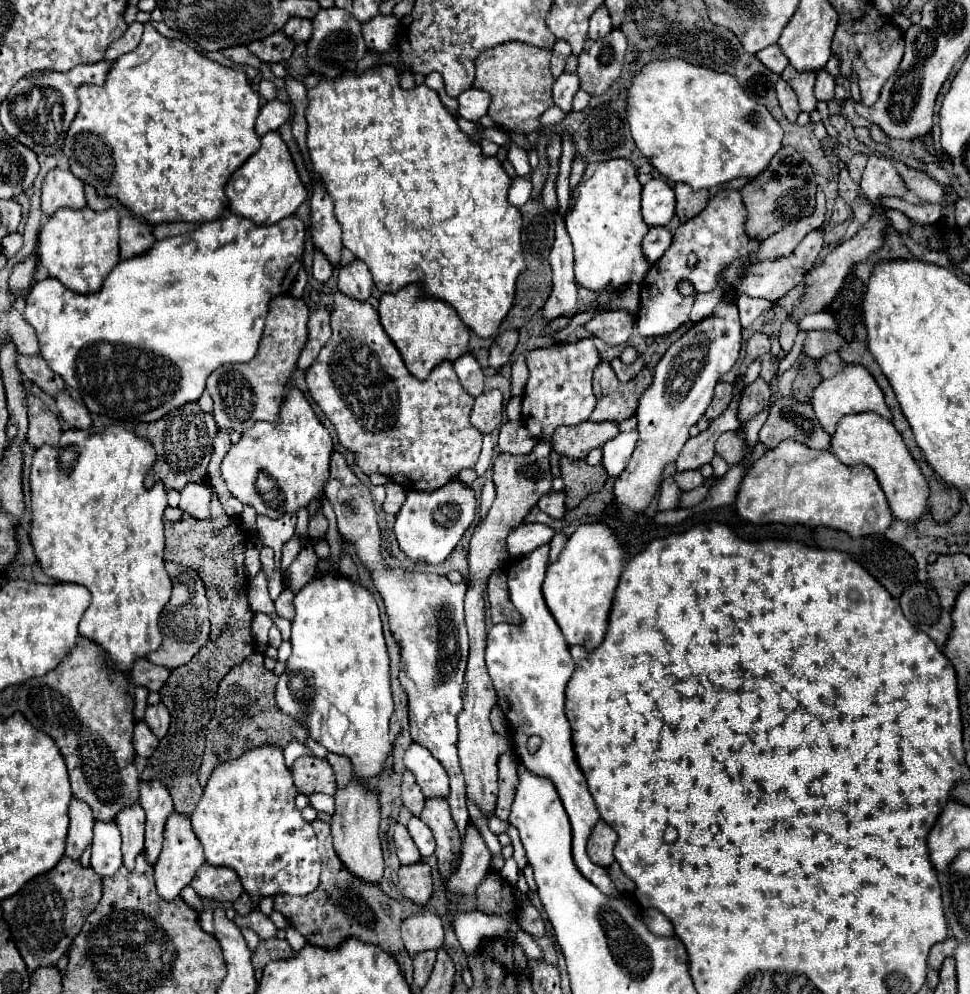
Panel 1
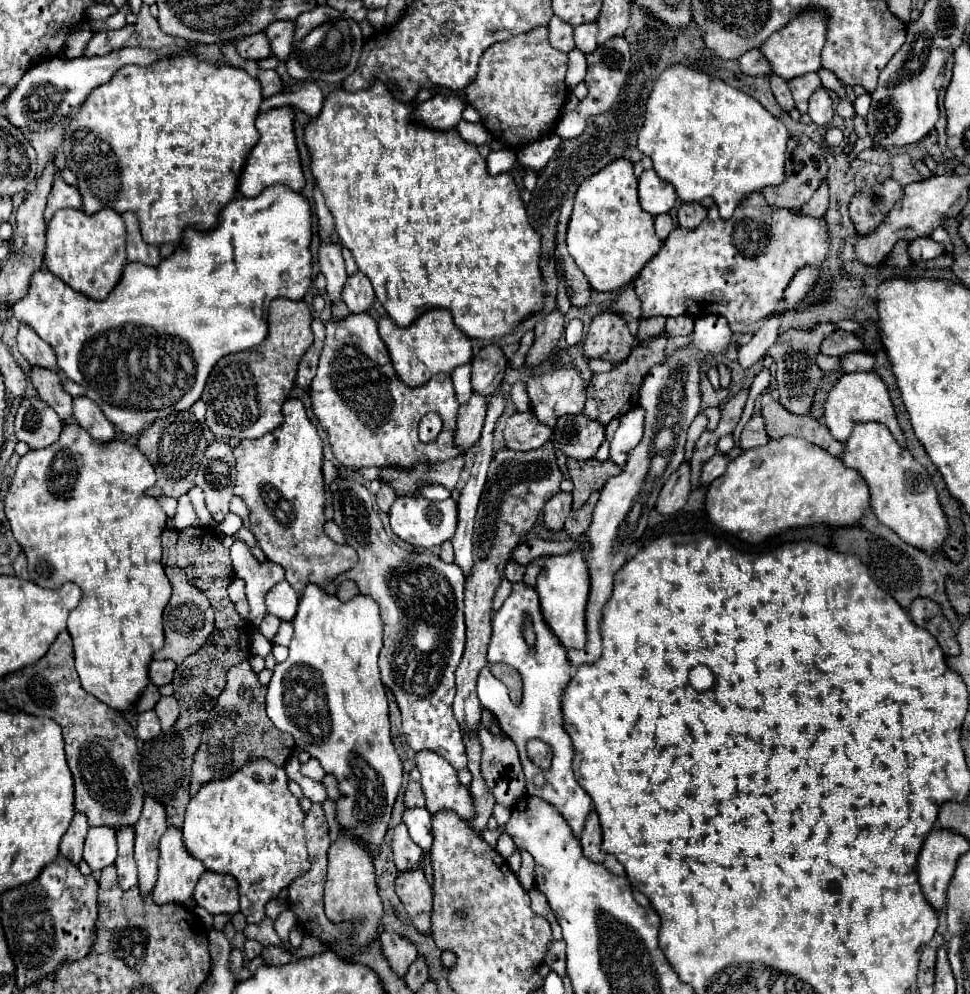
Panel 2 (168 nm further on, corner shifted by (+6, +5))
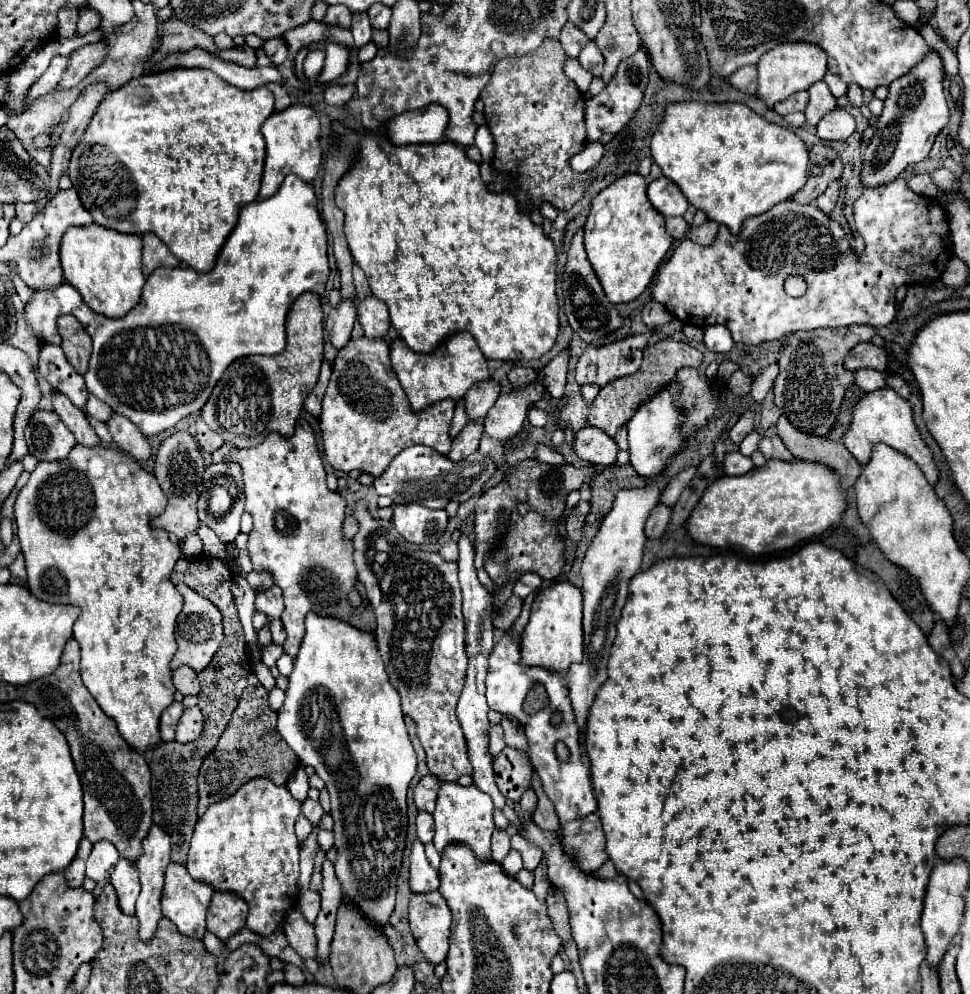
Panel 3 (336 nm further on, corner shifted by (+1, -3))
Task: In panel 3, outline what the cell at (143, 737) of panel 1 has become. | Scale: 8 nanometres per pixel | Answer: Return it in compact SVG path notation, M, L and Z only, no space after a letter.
M174 702L172 706L168 706L162 712L162 718L160 718L160 740L162 742L172 742L174 740L174 730L176 730L178 718L182 716L182 710L184 710L184 706L180 702Z

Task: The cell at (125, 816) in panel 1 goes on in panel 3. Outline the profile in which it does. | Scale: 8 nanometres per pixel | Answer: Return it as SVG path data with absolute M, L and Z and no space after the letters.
M120 858L116 864L116 870L110 876L112 886L118 894L118 904L124 914L134 914L134 904L140 894L140 878L138 868L128 858Z

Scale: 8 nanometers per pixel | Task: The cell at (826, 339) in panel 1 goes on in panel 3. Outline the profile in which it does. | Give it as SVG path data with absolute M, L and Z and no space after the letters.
M860 342L860 346L854 346L850 354L846 354L844 364L848 370L858 368L872 368L872 370L886 370L886 352L872 342Z

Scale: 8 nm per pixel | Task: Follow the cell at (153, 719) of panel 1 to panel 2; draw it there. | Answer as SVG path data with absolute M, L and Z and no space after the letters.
M163 696L157 702L155 710L157 710L157 716L161 720L161 728L163 730L169 730L179 718L179 704L177 704L177 700L173 696Z

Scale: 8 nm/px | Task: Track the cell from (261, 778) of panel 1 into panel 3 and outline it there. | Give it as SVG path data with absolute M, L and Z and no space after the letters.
M252 778L250 782L246 782L246 786L240 786L230 798L210 806L204 816L198 818L192 834L186 870L192 878L208 882L214 890L234 892L242 896L250 906L246 926L260 936L270 936L272 932L276 932L284 920L286 910L292 908L296 902L300 842L294 834L294 822L300 814L300 806L302 802L292 798L286 786L274 786L274 782L270 782L268 778Z

